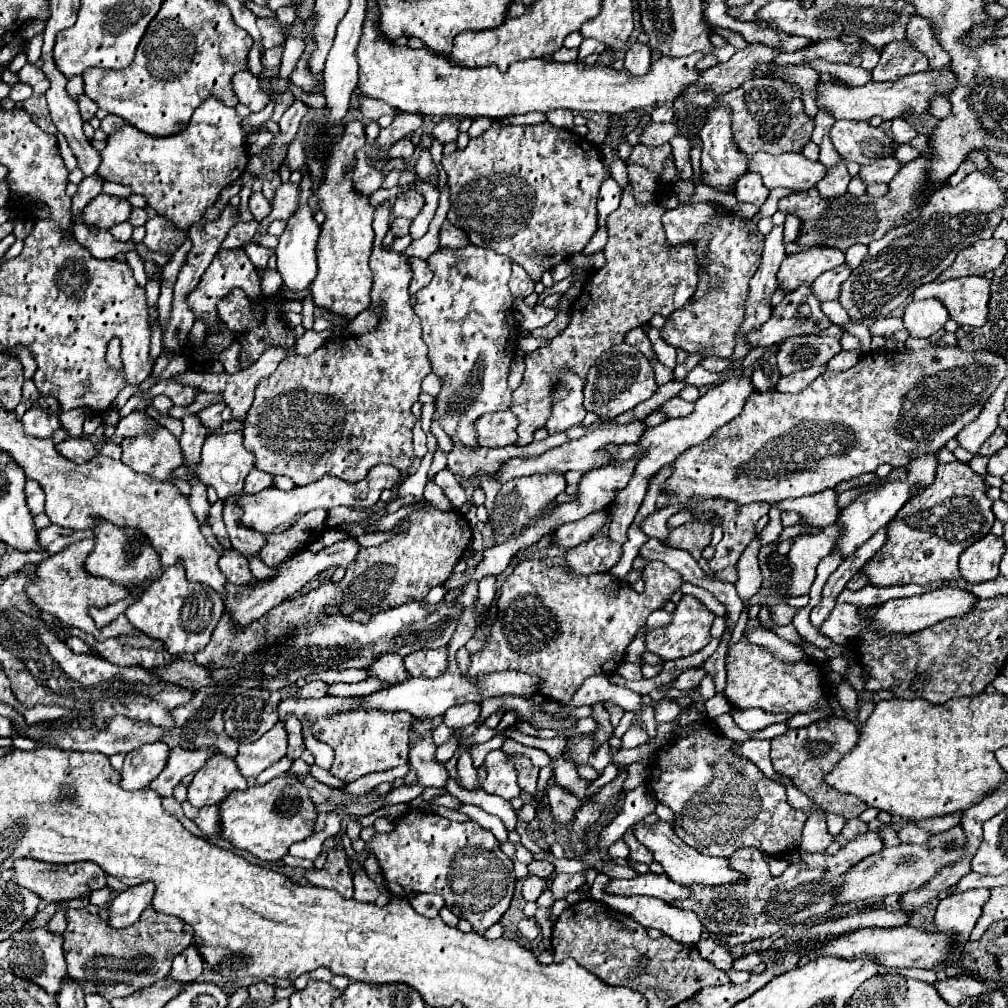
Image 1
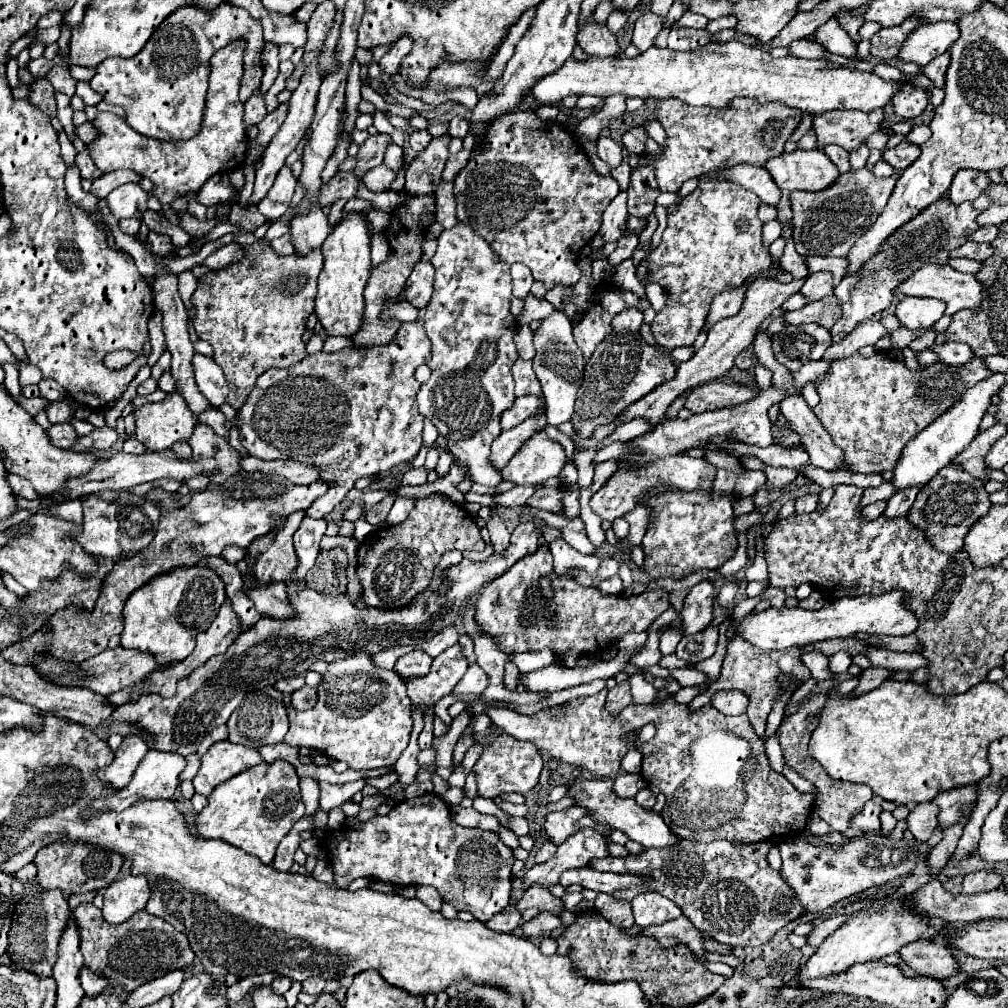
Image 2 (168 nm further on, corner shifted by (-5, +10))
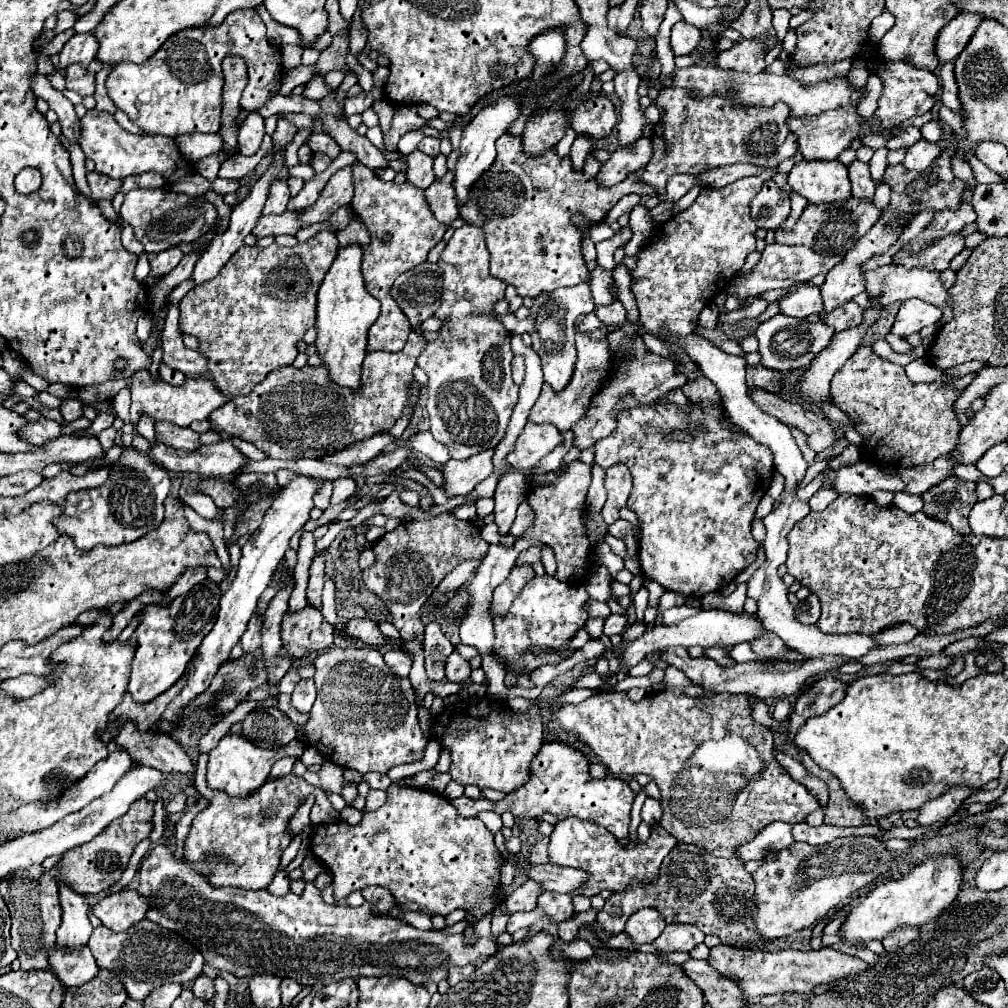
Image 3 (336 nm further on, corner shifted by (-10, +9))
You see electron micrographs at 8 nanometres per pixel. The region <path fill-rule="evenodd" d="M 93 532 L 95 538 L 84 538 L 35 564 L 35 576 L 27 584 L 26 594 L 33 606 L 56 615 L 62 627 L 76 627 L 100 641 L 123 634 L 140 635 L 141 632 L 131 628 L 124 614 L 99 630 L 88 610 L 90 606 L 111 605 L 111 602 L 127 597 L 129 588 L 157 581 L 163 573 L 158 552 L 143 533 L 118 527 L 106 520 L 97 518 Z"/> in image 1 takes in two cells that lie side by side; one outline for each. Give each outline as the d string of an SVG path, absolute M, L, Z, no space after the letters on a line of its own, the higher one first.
M95 520L93 528L95 545L83 561L83 568L94 577L102 577L126 588L147 586L162 576L163 567L157 550L150 544L147 536L134 529L118 527L106 520Z
M84 538L84 540L68 545L60 553L55 553L41 563L35 564L35 576L26 586L26 594L30 598L31 604L37 606L39 610L42 609L56 615L60 619L62 627L76 627L85 633L91 633L94 638L100 641L123 634L140 635L141 632L131 628L124 614L114 620L113 624L106 625L106 628L101 630L95 628L94 621L91 620L88 612L90 606L111 605L111 602L127 597L128 588L102 577L94 577L83 568L83 561L86 561L86 556L94 545L95 538Z

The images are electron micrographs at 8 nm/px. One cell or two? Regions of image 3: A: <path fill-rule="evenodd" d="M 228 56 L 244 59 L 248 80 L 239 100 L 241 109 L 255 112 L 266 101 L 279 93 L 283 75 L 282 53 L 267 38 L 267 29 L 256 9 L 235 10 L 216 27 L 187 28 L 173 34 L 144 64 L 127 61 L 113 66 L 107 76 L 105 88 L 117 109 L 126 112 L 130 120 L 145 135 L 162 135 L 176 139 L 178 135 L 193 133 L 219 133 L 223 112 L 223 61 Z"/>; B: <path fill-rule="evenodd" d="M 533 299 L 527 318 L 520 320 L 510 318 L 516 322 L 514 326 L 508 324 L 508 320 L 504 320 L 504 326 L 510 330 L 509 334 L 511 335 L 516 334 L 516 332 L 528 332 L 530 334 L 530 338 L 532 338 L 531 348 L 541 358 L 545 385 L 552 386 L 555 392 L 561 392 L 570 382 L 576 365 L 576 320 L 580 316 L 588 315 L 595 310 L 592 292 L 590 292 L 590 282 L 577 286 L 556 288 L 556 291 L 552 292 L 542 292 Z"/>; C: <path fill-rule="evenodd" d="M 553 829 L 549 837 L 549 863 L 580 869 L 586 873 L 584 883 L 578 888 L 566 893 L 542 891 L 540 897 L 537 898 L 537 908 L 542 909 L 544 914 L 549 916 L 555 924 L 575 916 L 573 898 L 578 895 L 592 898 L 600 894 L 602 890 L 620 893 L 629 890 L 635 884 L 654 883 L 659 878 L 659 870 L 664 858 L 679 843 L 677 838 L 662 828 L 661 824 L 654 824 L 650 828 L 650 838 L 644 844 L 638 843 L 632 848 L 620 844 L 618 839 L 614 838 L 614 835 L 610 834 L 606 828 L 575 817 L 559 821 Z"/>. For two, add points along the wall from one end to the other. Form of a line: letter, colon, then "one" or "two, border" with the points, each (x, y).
A: one
B: one
C: one

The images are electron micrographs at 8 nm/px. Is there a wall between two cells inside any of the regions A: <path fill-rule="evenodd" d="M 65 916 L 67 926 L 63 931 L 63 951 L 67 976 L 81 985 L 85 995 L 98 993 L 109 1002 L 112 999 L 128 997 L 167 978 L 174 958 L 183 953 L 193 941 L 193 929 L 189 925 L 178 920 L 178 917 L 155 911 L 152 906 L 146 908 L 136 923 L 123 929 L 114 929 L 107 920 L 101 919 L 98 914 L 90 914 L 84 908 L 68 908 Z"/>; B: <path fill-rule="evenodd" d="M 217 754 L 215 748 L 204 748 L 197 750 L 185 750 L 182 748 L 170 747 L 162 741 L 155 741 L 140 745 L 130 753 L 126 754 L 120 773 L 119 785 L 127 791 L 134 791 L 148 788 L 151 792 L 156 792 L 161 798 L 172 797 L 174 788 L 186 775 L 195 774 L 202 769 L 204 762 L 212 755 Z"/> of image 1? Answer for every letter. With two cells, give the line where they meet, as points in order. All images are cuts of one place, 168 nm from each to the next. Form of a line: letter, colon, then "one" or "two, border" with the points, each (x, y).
A: one
B: two, border (170, 750), (164, 766), (147, 787)

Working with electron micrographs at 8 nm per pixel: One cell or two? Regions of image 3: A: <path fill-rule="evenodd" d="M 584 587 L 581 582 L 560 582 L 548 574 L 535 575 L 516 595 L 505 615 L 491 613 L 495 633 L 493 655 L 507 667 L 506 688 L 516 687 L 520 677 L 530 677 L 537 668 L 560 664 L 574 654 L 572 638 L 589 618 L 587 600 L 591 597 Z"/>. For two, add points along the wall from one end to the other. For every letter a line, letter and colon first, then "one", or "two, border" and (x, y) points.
A: one

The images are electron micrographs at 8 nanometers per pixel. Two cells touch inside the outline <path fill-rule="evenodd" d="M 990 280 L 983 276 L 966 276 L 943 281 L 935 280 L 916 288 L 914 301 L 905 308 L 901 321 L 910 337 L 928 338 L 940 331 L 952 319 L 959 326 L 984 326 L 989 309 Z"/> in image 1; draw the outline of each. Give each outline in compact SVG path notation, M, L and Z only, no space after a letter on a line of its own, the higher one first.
M966 276L935 280L916 288L914 301L934 299L946 306L949 319L959 326L984 326L989 309L990 280L983 276Z
M934 299L912 301L905 308L901 321L910 337L928 338L940 331L949 320L946 306Z

